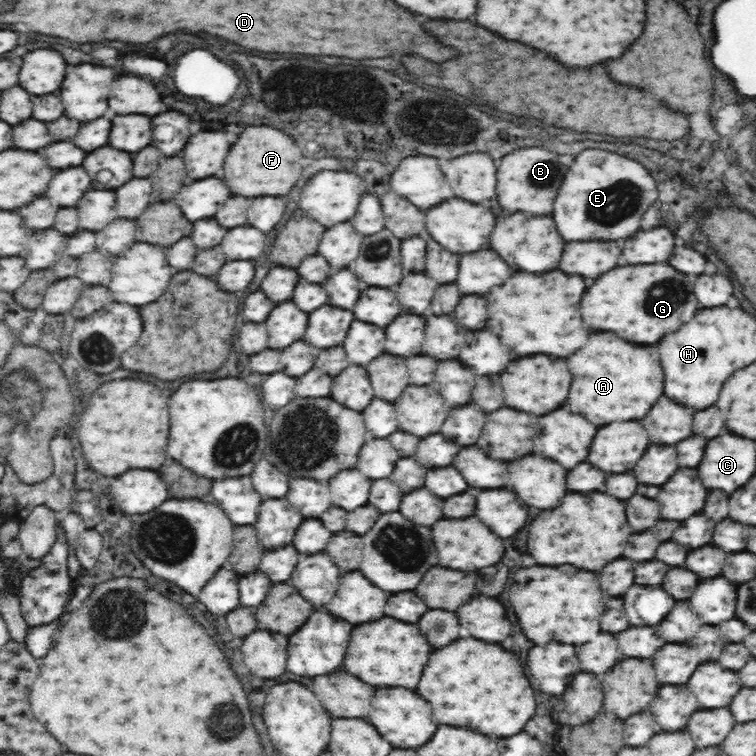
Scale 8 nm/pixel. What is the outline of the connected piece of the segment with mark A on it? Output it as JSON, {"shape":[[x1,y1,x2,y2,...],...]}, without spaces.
{"shape":[[600,332,594,334,584,348,568,356,566,362,574,378,568,408,582,414,586,420,592,420,596,426,614,420,640,420,662,396,664,372,658,362,656,346,630,344,612,332]]}

